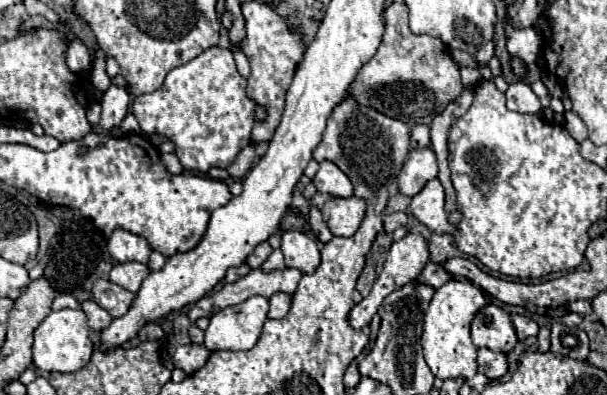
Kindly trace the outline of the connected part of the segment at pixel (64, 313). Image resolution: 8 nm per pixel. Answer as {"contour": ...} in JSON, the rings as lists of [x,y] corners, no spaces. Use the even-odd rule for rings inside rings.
{"contour":[[[61,309],[51,311],[41,325],[33,333],[33,365],[43,373],[61,371],[61,373],[75,373],[85,367],[93,353],[91,329],[87,325],[87,317],[81,309]]]}

